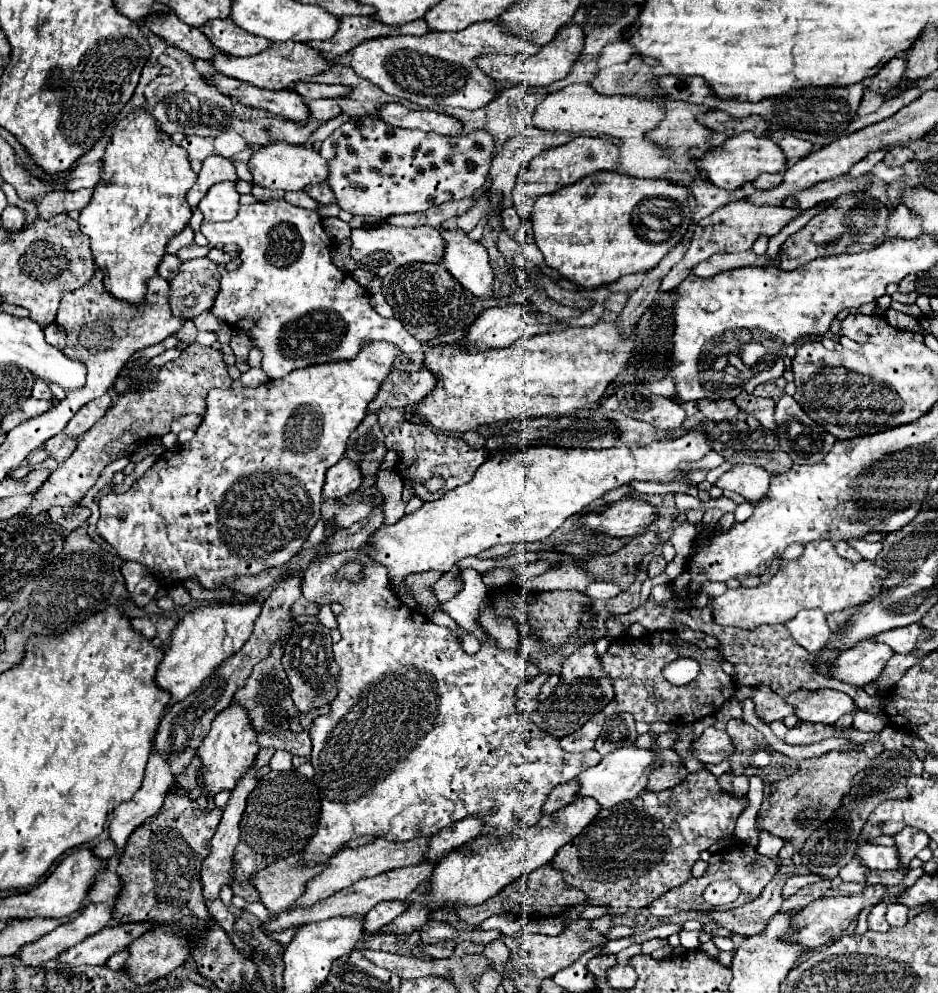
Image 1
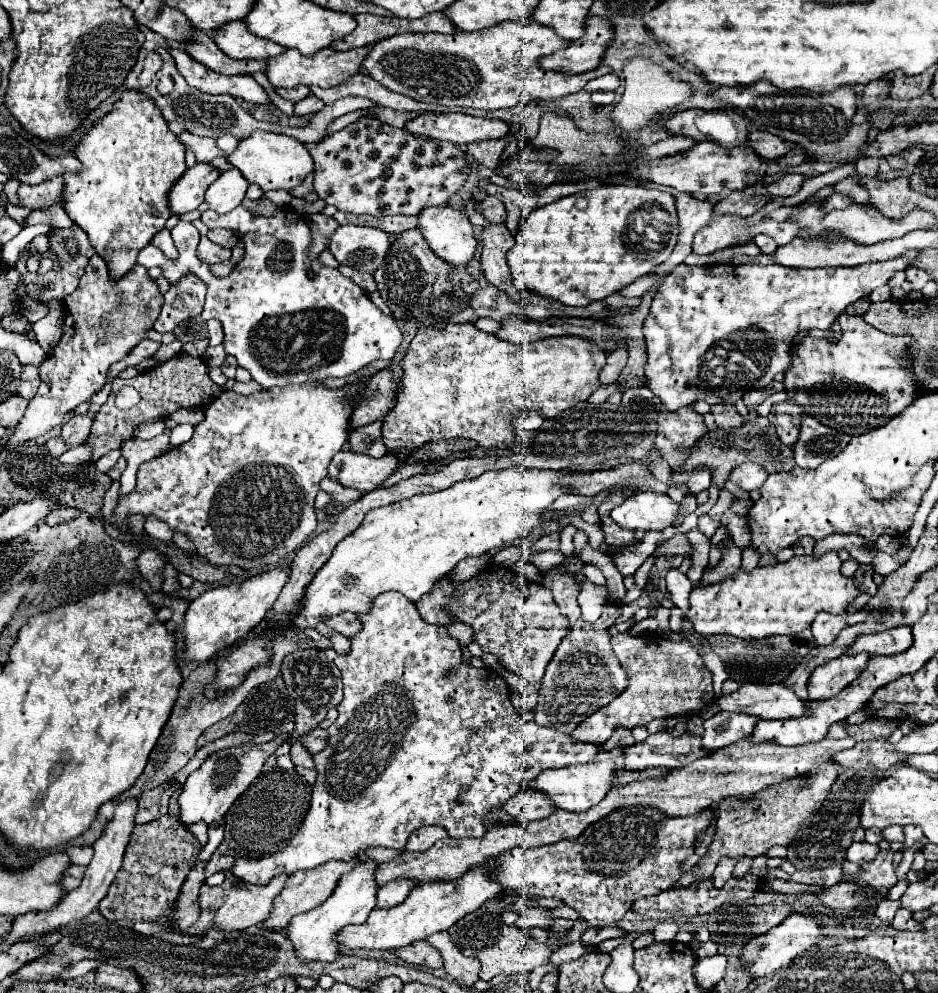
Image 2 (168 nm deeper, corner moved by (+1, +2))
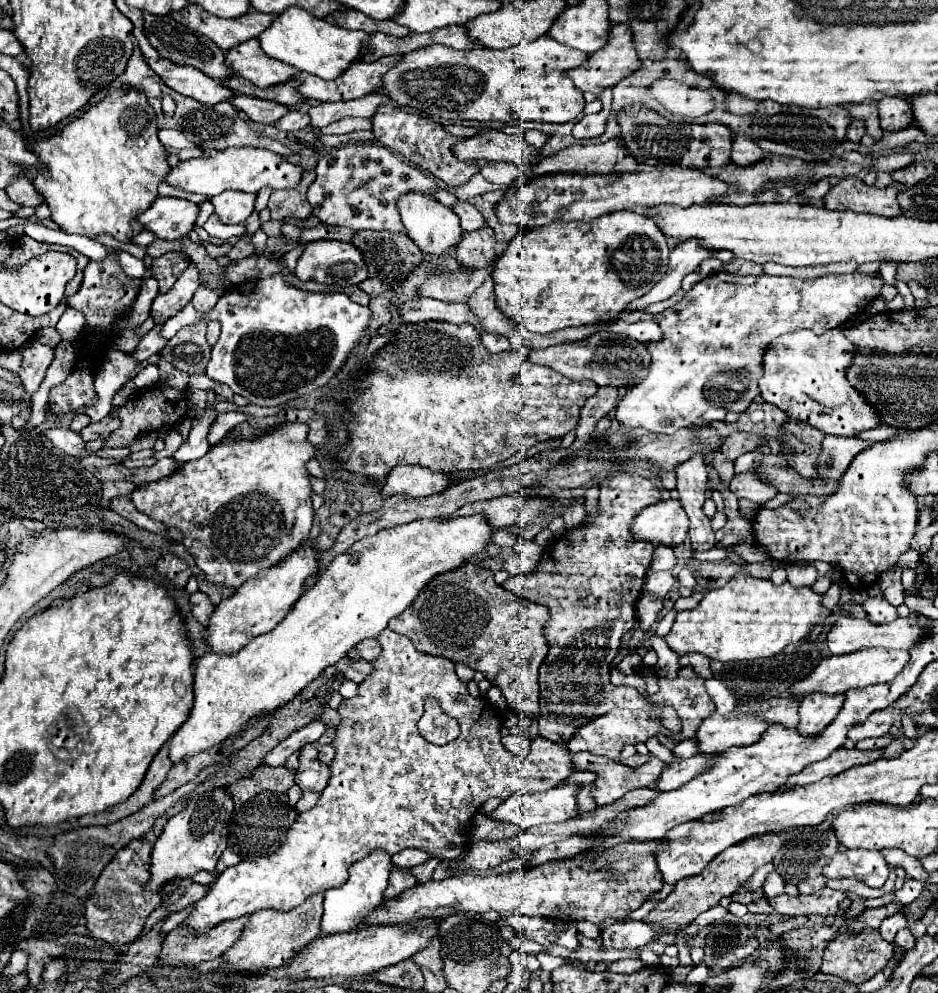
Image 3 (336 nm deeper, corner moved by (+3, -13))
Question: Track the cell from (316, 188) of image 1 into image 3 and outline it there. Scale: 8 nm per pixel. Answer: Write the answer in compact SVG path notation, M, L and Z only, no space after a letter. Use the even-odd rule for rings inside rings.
M302 171L302 179L298 187L290 191L274 191L268 201L270 217L272 219L284 219L284 217L306 219L312 213L312 207L306 199L306 189L310 187L314 179L316 179L316 171Z

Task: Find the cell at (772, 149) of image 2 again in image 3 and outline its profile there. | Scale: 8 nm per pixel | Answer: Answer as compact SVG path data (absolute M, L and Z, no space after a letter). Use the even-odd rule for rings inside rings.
M734 133L734 147L730 153L730 161L738 167L746 167L760 159L762 159L762 149L748 135Z

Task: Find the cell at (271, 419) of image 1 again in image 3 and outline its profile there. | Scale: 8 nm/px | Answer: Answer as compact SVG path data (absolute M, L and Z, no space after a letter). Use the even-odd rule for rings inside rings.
M286 423L282 427L268 429L254 441L226 439L224 443L210 447L204 457L184 463L174 475L140 485L130 499L138 511L162 521L164 525L174 525L184 533L184 547L196 559L196 565L204 571L210 583L238 589L246 579L254 577L260 569L280 563L282 557L298 549L308 539L314 509L310 503L312 489L306 461L314 455L316 449L306 439L306 425Z

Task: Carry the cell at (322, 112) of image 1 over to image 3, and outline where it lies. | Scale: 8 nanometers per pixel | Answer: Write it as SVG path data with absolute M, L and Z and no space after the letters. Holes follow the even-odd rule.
M290 109L288 115L284 115L278 123L274 123L274 127L280 131L296 131L296 129L304 129L308 125L310 125L310 115L300 113L296 109Z

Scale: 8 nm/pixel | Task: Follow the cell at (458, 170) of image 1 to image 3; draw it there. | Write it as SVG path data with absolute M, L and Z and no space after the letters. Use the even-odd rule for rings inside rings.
M348 143L340 149L334 149L318 161L316 173L316 181L308 187L308 203L312 205L312 213L322 223L342 225L354 231L384 229L404 233L400 213L396 209L398 195L408 191L434 195L434 189L438 187L434 177L406 163L402 157L378 143Z

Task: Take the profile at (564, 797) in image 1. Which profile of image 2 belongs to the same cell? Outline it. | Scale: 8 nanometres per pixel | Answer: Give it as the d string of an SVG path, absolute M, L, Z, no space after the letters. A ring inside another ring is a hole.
M520 790L512 796L512 800L508 800L504 810L516 816L518 820L541 820L551 815L556 808L545 794Z

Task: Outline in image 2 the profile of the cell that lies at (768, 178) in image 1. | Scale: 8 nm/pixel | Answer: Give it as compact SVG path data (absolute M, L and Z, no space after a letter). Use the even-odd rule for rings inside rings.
M784 174L776 182L768 184L766 190L774 196L794 196L802 184L804 176L802 174Z

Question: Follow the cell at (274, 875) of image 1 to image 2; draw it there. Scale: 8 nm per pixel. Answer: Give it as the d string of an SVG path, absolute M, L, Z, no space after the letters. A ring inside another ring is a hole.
M226 874L224 884L220 884L220 886L206 886L204 884L200 888L200 898L198 898L200 906L202 906L200 918L186 932L188 934L206 934L214 924L218 928L222 928L222 930L244 930L244 928L248 928L252 924L264 922L272 912L274 898L280 894L280 890L284 888L288 878L290 876L276 876L276 878L272 878L270 884L256 886L256 884L244 884L244 882L236 880L236 876Z

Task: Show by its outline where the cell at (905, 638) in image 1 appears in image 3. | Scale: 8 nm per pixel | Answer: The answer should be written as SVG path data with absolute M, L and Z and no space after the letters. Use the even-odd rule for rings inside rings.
M866 649L866 651L854 651L854 655L832 655L824 659L810 675L796 681L790 687L790 691L792 691L792 697L806 697L812 693L838 695L854 687L886 683L886 681L892 681L906 667L908 659L910 659L908 651L896 651L896 649Z

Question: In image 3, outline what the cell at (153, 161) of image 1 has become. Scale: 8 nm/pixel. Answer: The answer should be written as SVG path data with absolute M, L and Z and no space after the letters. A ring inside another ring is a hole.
M132 87L108 91L102 101L90 105L86 113L70 121L60 133L52 137L28 139L28 145L38 155L40 163L44 163L44 169L26 167L26 177L30 177L34 189L50 207L52 221L66 233L80 233L86 237L110 233L112 237L128 243L138 233L134 227L136 217L154 203L158 197L158 185L170 171L170 165L166 163L166 149L158 141L156 113L146 95Z

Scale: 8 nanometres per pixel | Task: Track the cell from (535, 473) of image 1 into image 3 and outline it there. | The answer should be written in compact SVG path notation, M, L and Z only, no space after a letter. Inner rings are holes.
M482 515L460 517L460 519L446 519L446 521L438 521L438 519L418 519L418 521L412 521L412 523L408 523L408 525L398 525L398 527L392 527L392 529L382 529L382 531L378 531L378 533L372 535L372 537L366 537L366 539L356 541L350 549L346 549L344 553L336 555L336 557L328 563L328 567L326 567L326 571L320 575L320 579L298 599L298 603L294 605L294 609L290 609L290 613L288 613L270 633L258 635L258 637L252 639L246 647L242 647L236 655L214 655L214 651L208 651L208 653L204 653L204 655L200 657L200 661L196 663L196 669L194 669L194 695L196 695L196 699L194 699L194 709L192 709L188 721L186 721L186 723L174 733L174 737L168 741L168 757L170 757L172 765L184 763L188 757L194 757L194 755L198 755L198 753L202 753L202 751L206 751L206 749L210 749L210 747L222 743L224 739L238 735L238 733L242 731L244 723L248 723L250 719L270 715L270 713L274 713L276 709L280 709L282 705L290 703L308 683L312 683L316 677L320 677L326 667L330 667L330 665L338 663L342 657L346 657L346 653L348 653L350 649L354 649L362 639L376 637L380 631L384 631L384 629L388 627L388 621L390 621L392 617L398 617L398 615L418 597L418 593L422 591L422 587L428 585L428 581L430 581L432 577L436 577L438 573L446 573L446 571L452 571L452 569L460 567L460 565L466 563L472 555L482 553L482 549L488 547L490 541L492 541L492 527L488 525L488 521L486 521Z

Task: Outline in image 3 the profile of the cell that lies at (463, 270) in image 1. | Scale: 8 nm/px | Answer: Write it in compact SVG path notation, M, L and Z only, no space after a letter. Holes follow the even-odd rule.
M418 191L406 193L398 197L398 213L402 219L402 225L408 233L408 237L424 251L432 255L442 255L444 251L452 251L454 245L460 241L462 229L460 229L460 219L454 215L448 207L444 207L440 201L432 199L430 195L422 195Z

